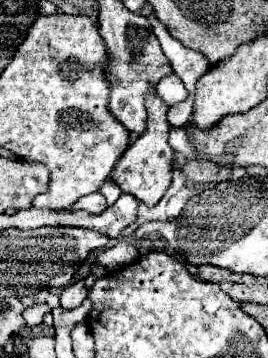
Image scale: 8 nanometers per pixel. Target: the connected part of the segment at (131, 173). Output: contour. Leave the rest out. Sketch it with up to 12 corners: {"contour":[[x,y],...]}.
{"contour":[[146,95],[148,121],[112,179],[148,207],[172,183],[168,105]]}

